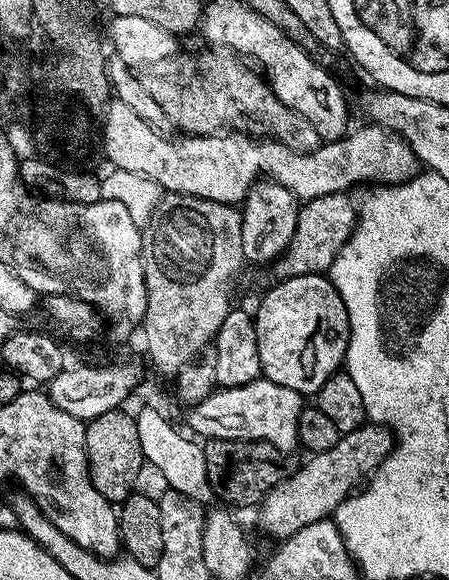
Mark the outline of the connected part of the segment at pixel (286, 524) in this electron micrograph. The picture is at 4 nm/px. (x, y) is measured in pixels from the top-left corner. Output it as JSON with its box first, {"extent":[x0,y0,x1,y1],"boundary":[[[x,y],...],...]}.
{"extent":[258,422,392,542],"boundary":[[[365,422],[352,432],[342,433],[333,450],[314,453],[307,458],[311,460],[305,461],[296,472],[294,469],[273,490],[267,492],[258,509],[264,530],[276,536],[276,541],[282,542],[297,534],[297,530],[318,520],[328,519],[341,501],[352,495],[354,488],[351,487],[359,479],[362,481],[370,477],[392,451],[392,433],[382,424]]]}

